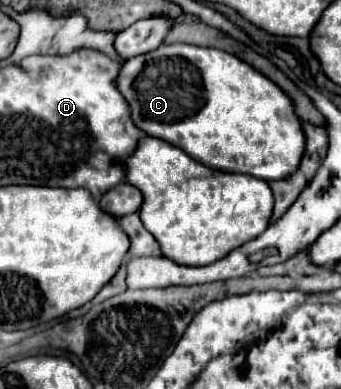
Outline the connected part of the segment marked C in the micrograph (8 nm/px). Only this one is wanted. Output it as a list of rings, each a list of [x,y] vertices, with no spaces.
[[[161,44],[153,52],[125,60],[115,84],[127,100],[137,128],[141,128],[147,136],[161,138],[181,148],[185,154],[209,168],[249,174],[265,182],[287,178],[293,170],[297,170],[305,134],[293,110],[293,102],[289,102],[289,96],[279,86],[273,86],[269,78],[257,74],[253,66],[233,58],[231,54],[189,44]]]

